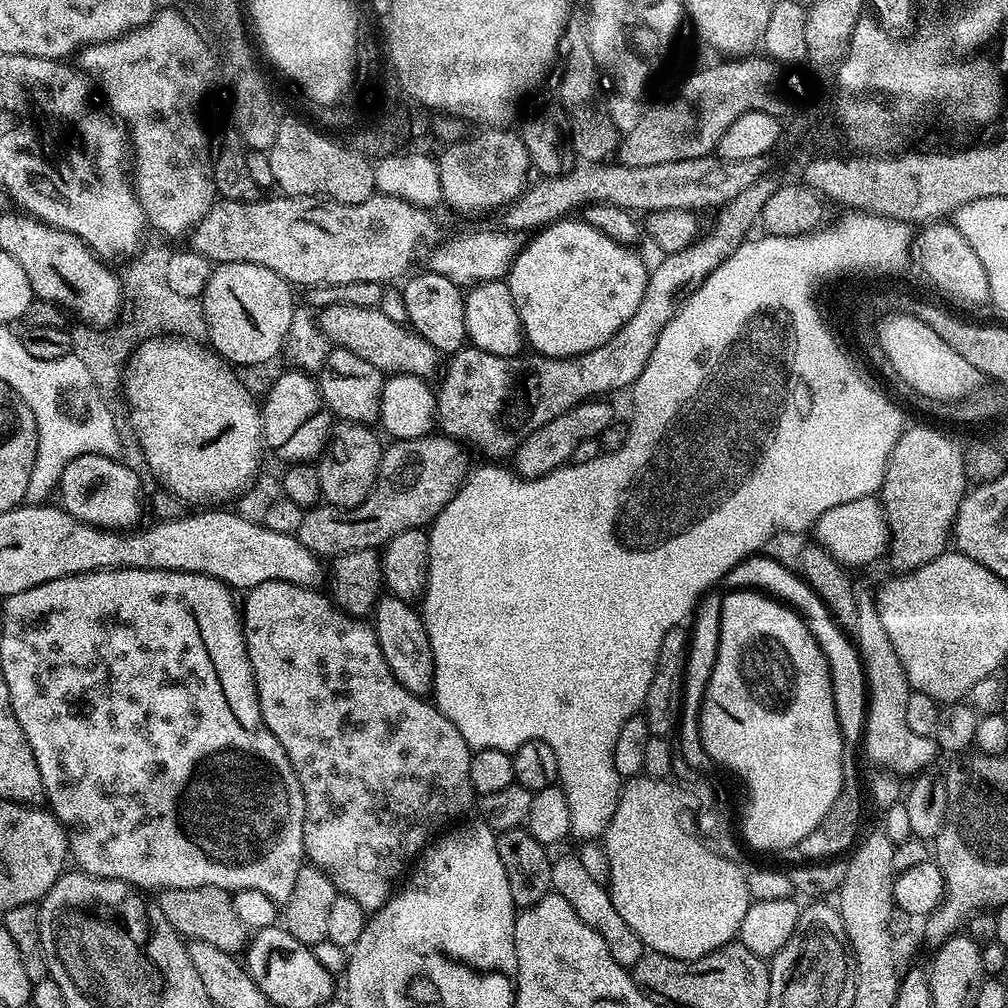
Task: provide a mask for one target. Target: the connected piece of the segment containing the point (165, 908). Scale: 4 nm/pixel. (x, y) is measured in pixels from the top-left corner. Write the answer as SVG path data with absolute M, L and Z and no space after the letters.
M194 886L193 888L166 888L159 893L158 903L162 914L166 914L166 922L181 937L202 942L210 942L210 946L218 946L218 950L226 950L240 954L250 943L250 929L238 918L234 911L232 893L218 886Z

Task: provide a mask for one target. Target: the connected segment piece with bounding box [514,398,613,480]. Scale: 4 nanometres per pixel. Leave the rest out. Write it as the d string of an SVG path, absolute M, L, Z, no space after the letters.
M589 398L527 433L521 439L524 441L517 448L515 445L514 448L514 456L516 452L515 474L526 480L550 474L555 468L562 468L571 461L578 442L595 440L603 432L609 431L613 427L612 408L606 401L607 399L604 398Z

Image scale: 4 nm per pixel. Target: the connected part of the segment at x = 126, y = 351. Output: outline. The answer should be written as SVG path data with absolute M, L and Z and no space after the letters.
M146 248L137 251L127 261L129 264L125 266L124 272L122 271L122 287L130 308L132 304L132 317L111 328L76 326L71 329L71 355L82 358L82 366L90 370L90 378L114 418L114 430L118 430L121 442L119 459L127 468L134 469L141 467L144 455L138 442L138 434L134 434L132 423L128 421L128 406L122 395L124 365L132 357L133 347L152 336L185 336L187 340L201 342L208 339L208 323L204 317L203 303L197 298L186 298L183 294L177 294L175 290L170 290L170 286L166 286L169 249Z

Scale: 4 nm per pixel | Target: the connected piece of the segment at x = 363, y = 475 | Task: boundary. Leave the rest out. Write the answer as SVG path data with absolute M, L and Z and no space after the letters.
M340 422L331 429L331 436L319 459L319 486L323 501L336 508L353 508L368 497L376 482L383 443L380 444L373 429L367 424Z

